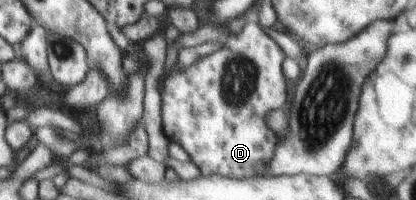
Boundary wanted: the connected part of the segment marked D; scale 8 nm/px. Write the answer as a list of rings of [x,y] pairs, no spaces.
[[[247,23],[239,34],[229,33],[227,42],[225,42],[220,51],[217,51],[213,56],[205,59],[200,57],[194,64],[191,64],[189,68],[181,68],[181,66],[177,66],[176,63],[171,70],[167,71],[166,74],[161,77],[160,83],[162,83],[162,86],[159,88],[159,92],[161,93],[163,132],[170,142],[179,144],[179,146],[191,156],[191,160],[195,163],[195,166],[199,168],[202,176],[213,176],[213,174],[217,174],[223,177],[243,179],[263,175],[263,172],[265,172],[265,162],[269,162],[269,158],[273,158],[273,150],[275,150],[279,138],[274,131],[265,124],[265,116],[267,116],[271,110],[283,108],[283,106],[287,104],[287,100],[289,100],[287,80],[282,70],[282,65],[286,58],[286,55],[277,45],[277,42],[266,34],[259,24]]]

